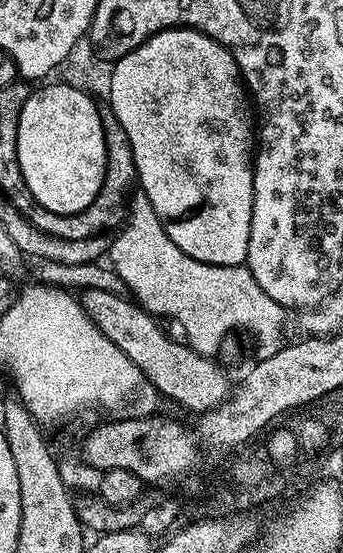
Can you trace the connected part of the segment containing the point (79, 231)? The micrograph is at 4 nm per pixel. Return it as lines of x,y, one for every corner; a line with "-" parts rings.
114,133
110,137
110,177
104,177
100,183
100,191
96,199
84,211
73,213
67,217
54,214
52,211
47,213
30,213
30,222
40,232
60,239
88,239
89,236
100,236
109,234
110,229
117,230
126,220
128,212
128,202
132,197
132,190
136,185
136,174
134,172
134,156
132,155
132,143
128,143
128,135
124,133

